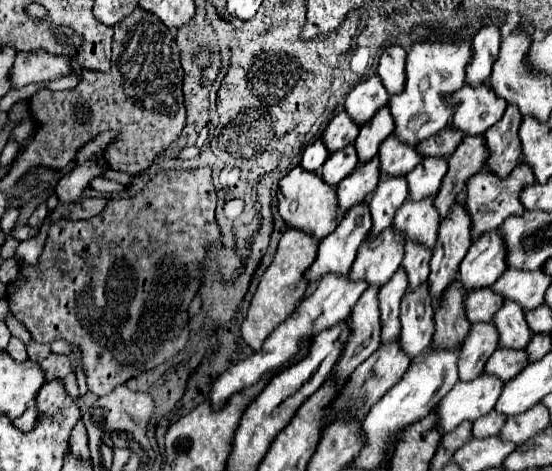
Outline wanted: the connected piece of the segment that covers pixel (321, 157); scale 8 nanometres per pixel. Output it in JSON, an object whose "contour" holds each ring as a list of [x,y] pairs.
{"contour":[[[319,138],[311,146],[307,146],[303,160],[301,160],[301,166],[309,172],[317,172],[319,166],[323,166],[323,162],[327,160],[327,156],[329,156],[329,150],[327,150],[325,142]]]}

